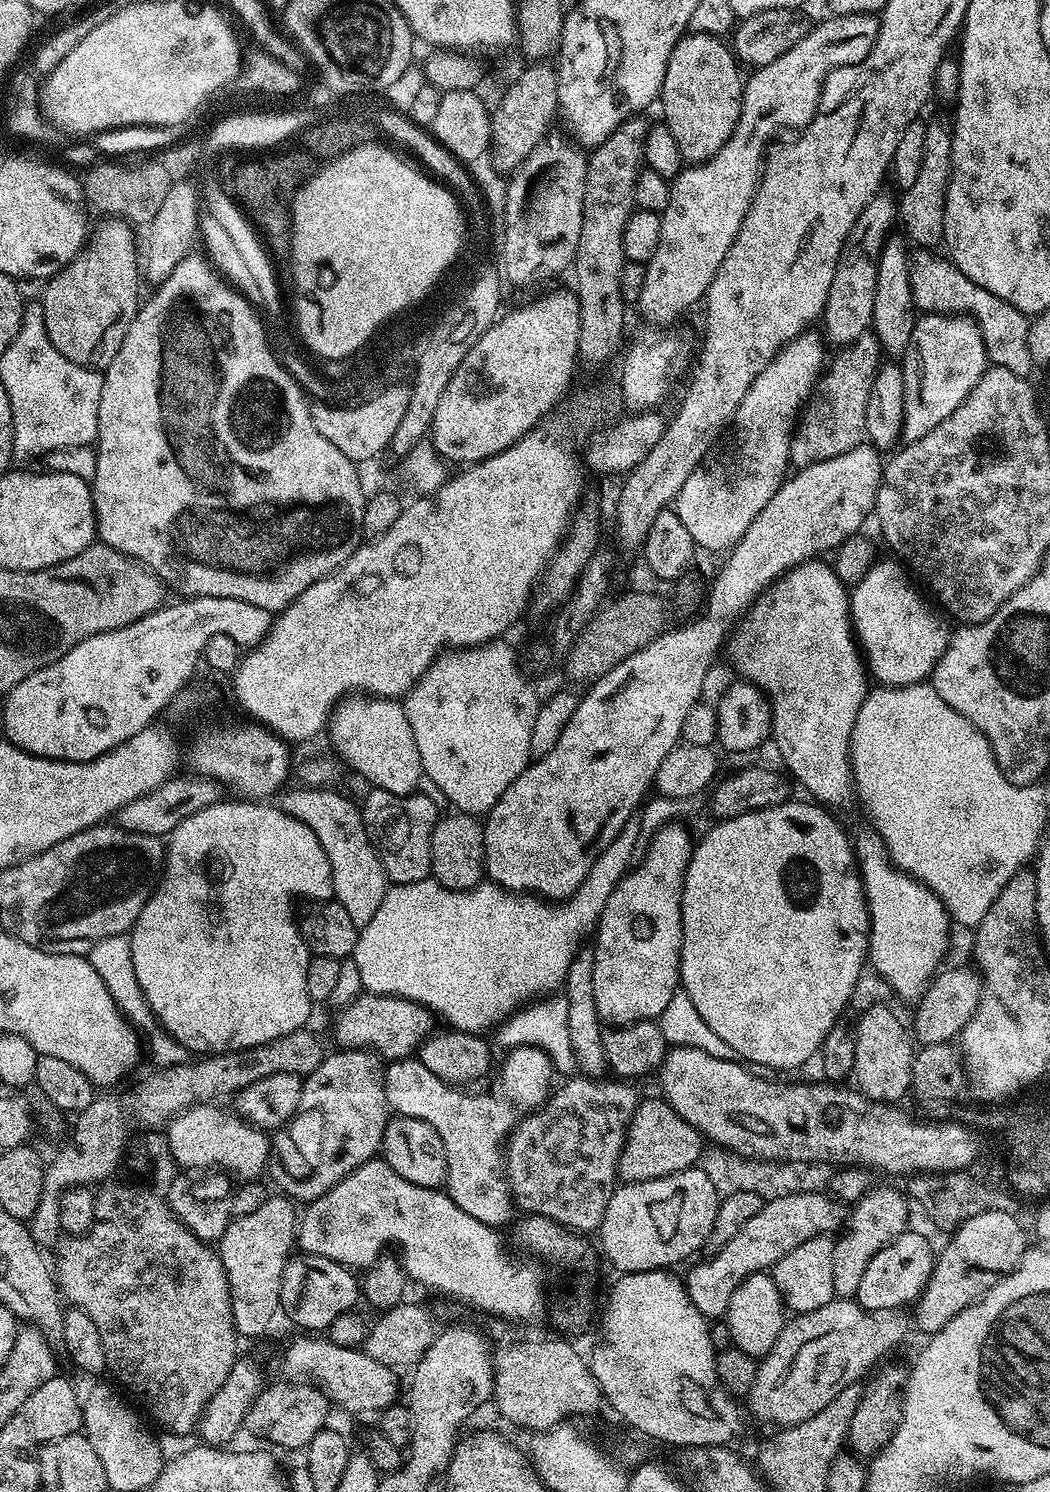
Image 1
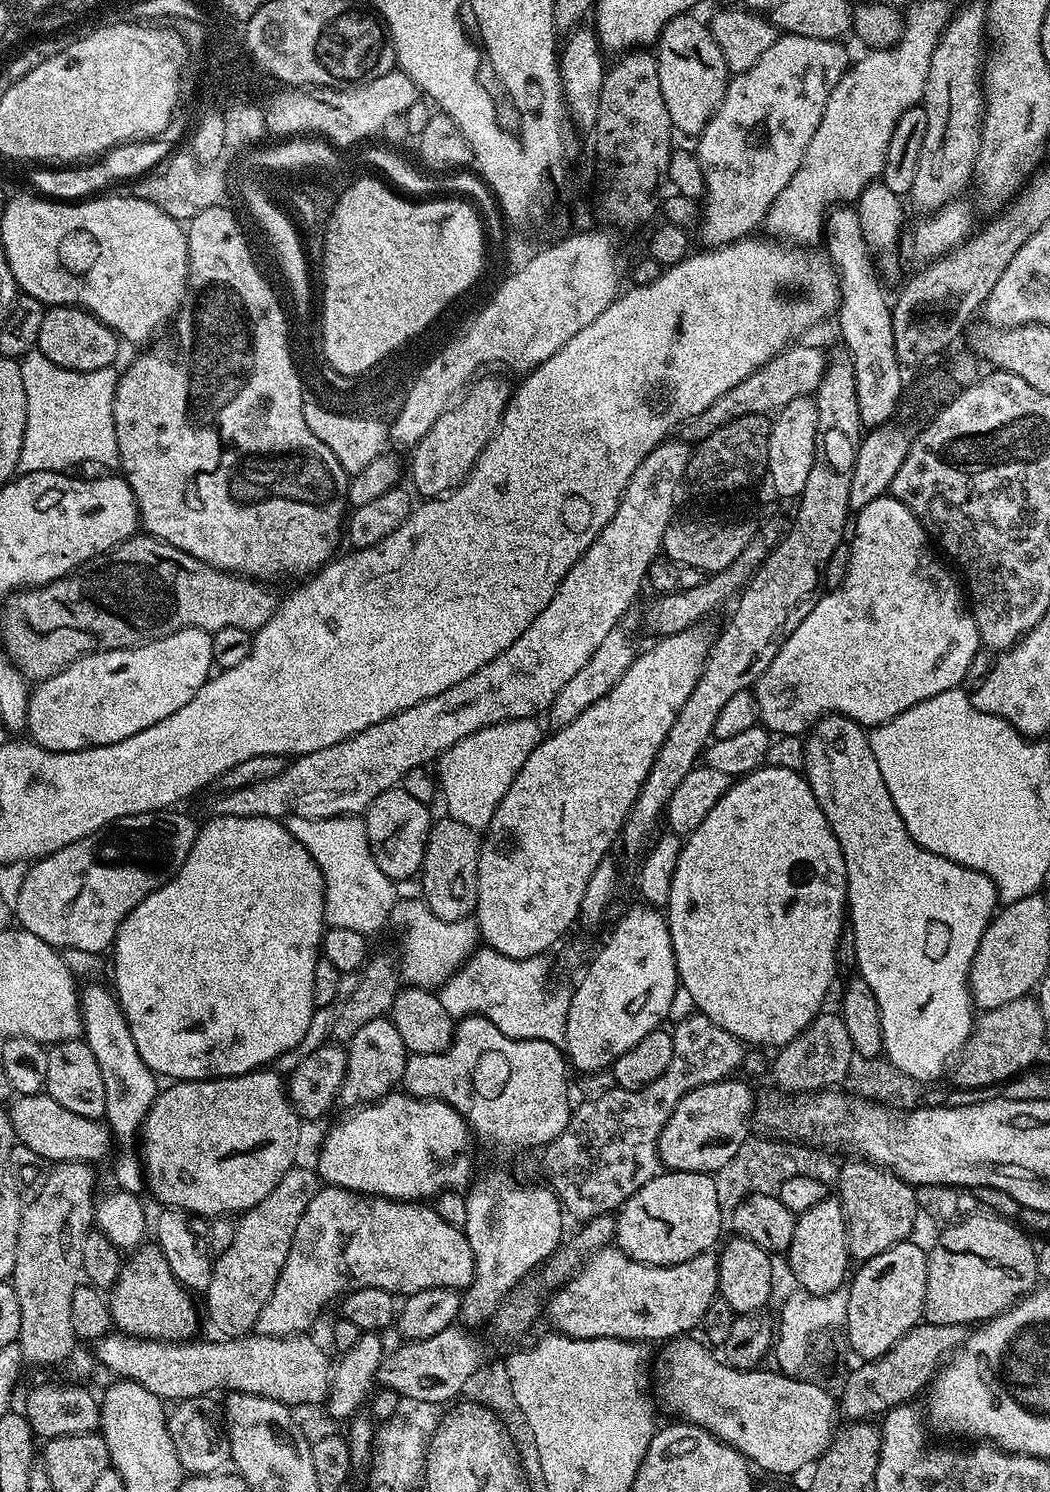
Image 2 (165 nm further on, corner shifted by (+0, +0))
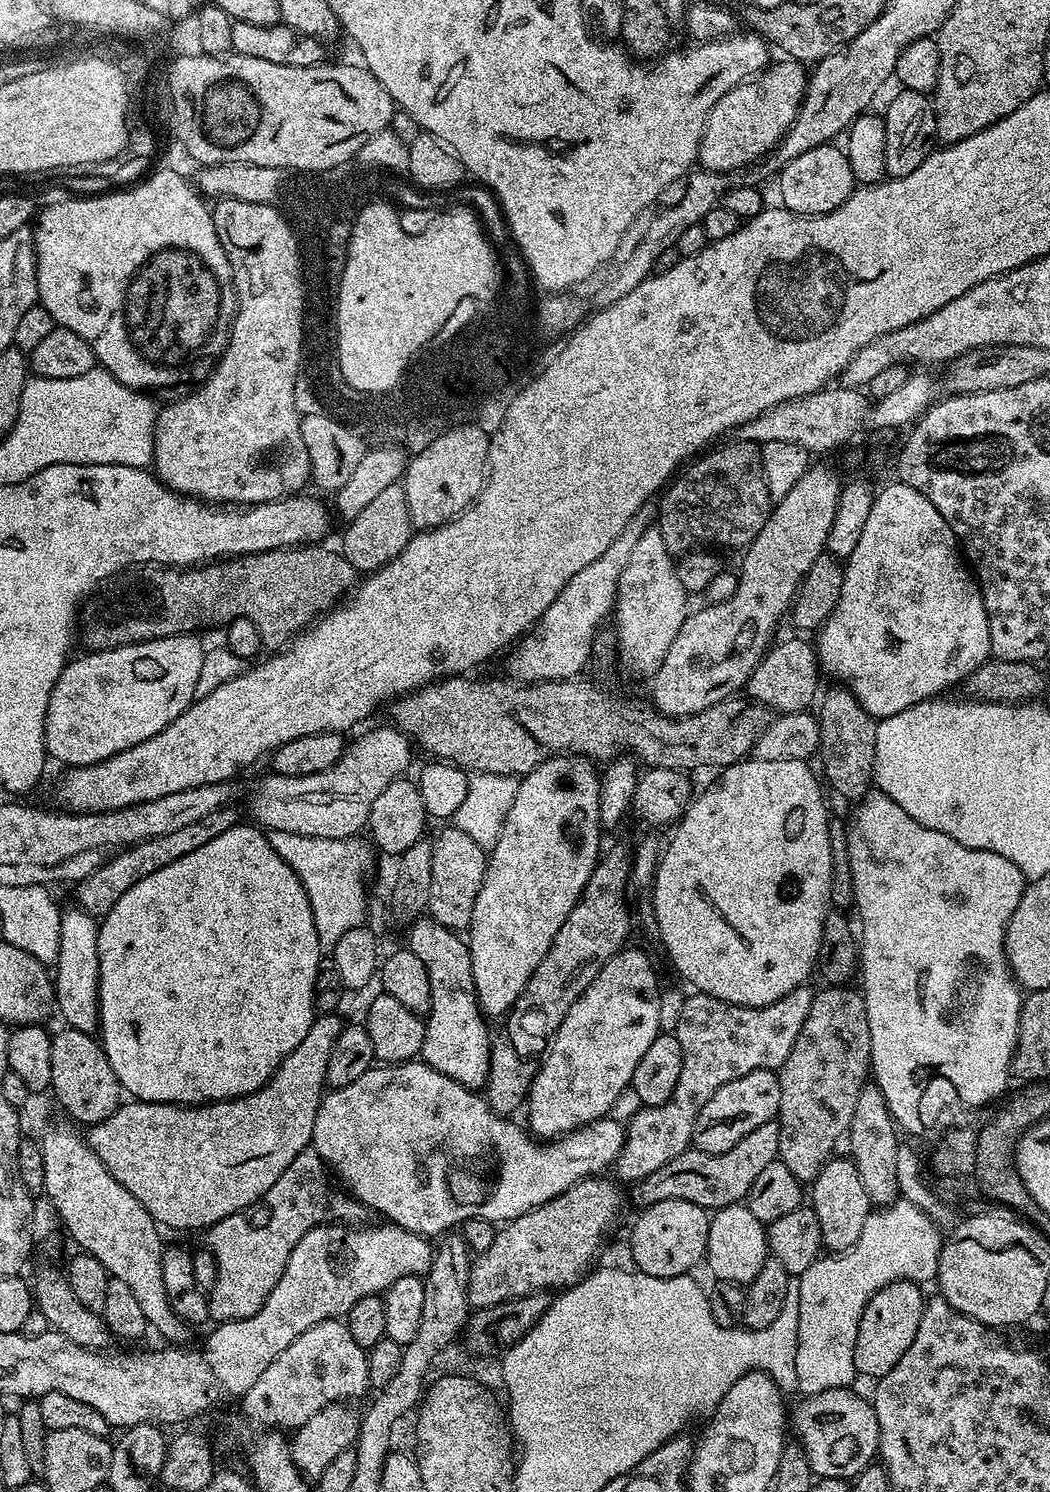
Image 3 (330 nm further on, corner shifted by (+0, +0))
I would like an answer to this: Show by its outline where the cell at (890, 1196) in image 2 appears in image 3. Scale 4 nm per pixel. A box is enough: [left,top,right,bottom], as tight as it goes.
[846,1082,901,1206]

